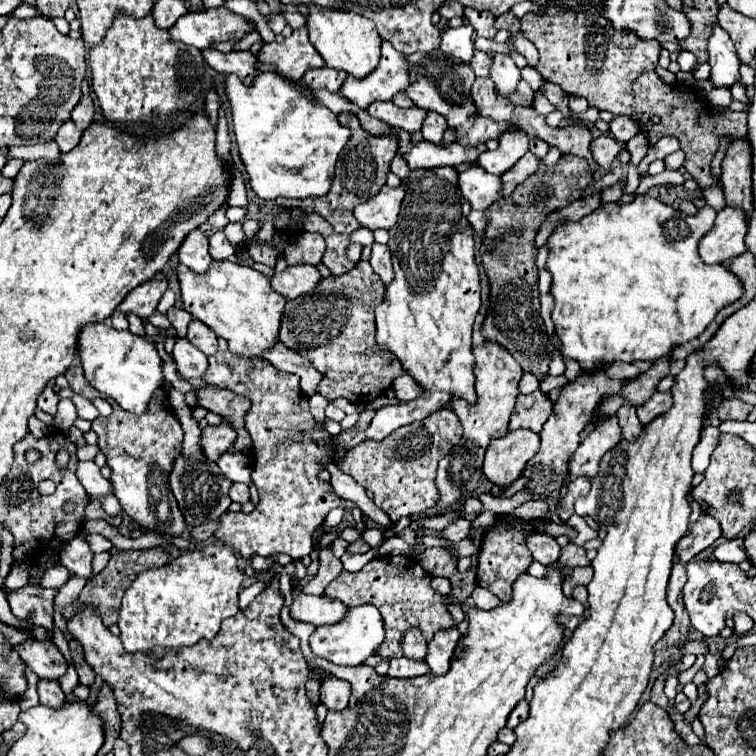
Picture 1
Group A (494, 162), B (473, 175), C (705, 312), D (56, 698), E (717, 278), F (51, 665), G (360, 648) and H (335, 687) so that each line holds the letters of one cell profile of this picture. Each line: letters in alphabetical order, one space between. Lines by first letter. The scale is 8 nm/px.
A
B
C E
D
F
G
H

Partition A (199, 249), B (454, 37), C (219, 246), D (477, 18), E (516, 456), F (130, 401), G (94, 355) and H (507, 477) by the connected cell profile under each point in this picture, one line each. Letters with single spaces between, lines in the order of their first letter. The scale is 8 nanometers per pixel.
A
B
C
D
E H
F G

